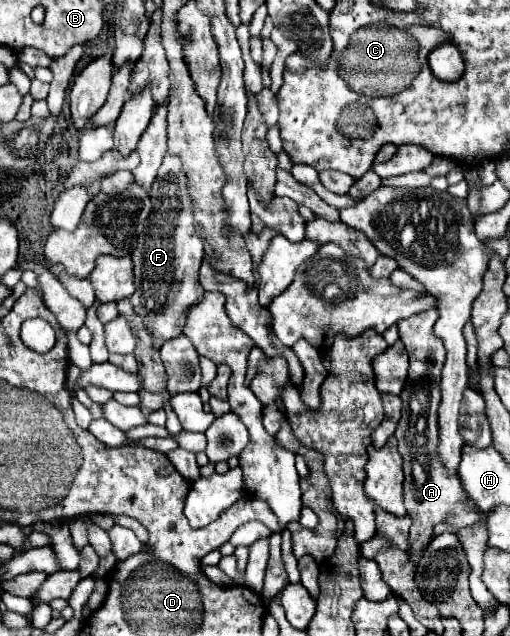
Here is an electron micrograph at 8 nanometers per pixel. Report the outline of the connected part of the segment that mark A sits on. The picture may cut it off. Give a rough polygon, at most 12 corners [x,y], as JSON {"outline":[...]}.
{"outline":[[430,308],[398,322],[410,356],[402,418],[410,548],[480,514],[438,454],[446,350]]}

